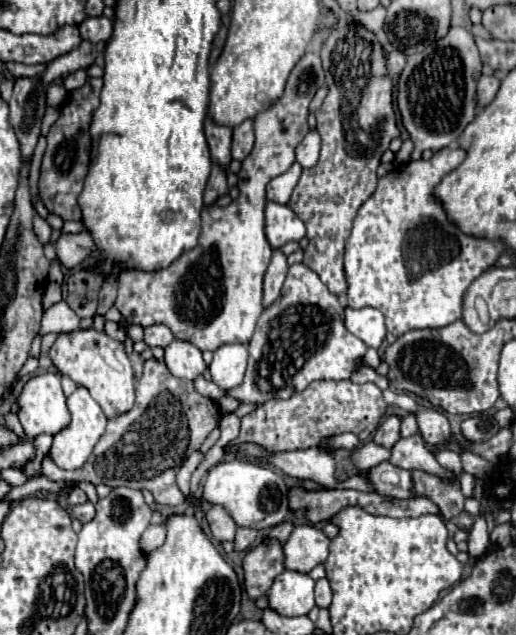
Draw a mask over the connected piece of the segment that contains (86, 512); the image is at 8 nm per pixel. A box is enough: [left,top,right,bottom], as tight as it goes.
[70,501,94,523]

